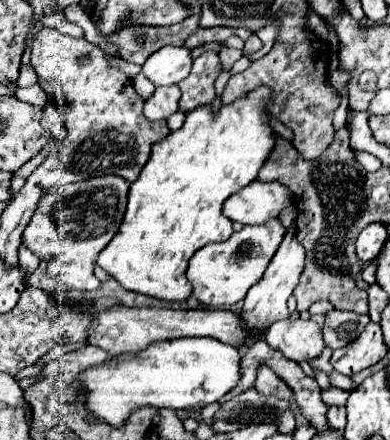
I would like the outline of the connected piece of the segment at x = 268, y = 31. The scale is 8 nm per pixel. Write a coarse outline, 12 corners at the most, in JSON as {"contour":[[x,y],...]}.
{"contour":[[280,20],[272,21],[256,34],[263,43],[256,53],[244,53],[250,61],[264,57],[278,35]]}

